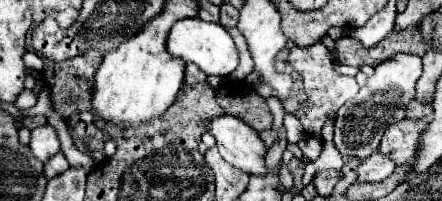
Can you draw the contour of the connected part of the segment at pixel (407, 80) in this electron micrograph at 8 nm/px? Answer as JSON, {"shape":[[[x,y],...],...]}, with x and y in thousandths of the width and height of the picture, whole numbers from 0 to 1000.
{"shape":[[[903,264],[885,294],[862,303],[848,333],[848,363],[817,433],[812,473],[767,542],[767,572],[758,592],[758,692],[753,692],[767,761],[830,791],[844,751],[853,751],[857,701],[876,652],[876,632],[916,582],[916,532],[939,483],[939,413],[948,403],[952,368],[955,289],[943,274]]]}

